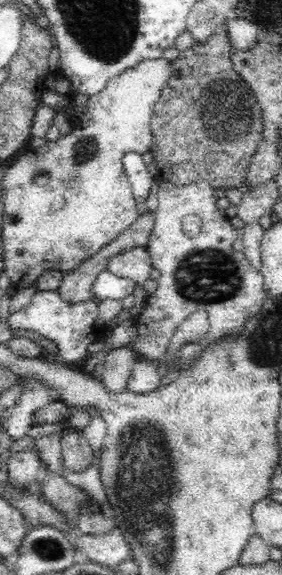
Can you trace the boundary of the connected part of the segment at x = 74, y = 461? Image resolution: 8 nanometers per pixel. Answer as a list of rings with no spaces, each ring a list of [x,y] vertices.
[[[75,427],[73,433],[65,435],[61,441],[61,465],[69,471],[83,473],[95,463],[95,451],[91,449],[89,441],[83,437],[83,431]]]

